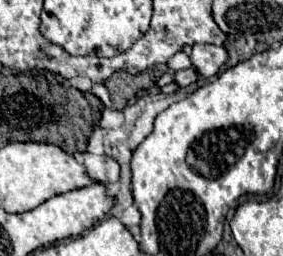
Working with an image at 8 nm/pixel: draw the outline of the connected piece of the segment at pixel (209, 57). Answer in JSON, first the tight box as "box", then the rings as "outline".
{"box":[189,45,227,77],"outline":[[[193,45],[189,59],[199,77],[213,77],[227,61],[227,51],[217,45]]]}

